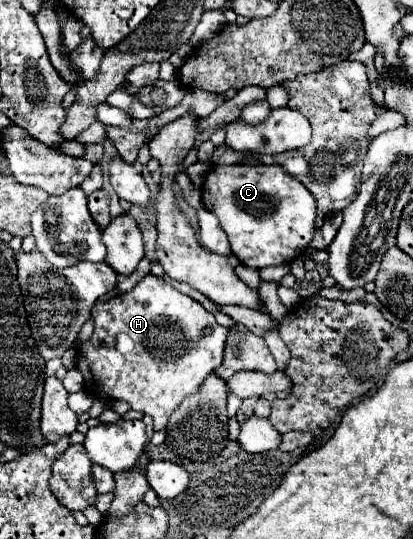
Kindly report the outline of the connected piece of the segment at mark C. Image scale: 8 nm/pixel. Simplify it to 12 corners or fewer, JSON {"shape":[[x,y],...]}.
{"shape":[[212,166],[204,208],[256,270],[296,260],[314,196],[284,168]]}

